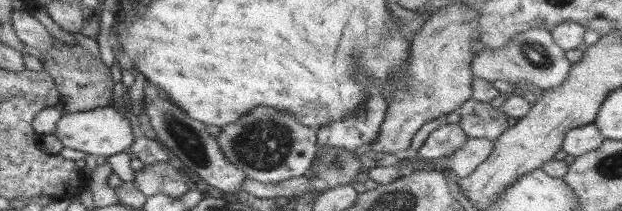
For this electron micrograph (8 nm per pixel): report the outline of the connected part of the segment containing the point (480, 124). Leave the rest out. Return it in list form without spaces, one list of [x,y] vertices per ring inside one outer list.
[[[468,99],[459,108],[459,126],[468,138],[482,138],[496,141],[508,129],[507,115],[501,108],[494,108],[490,102]]]

